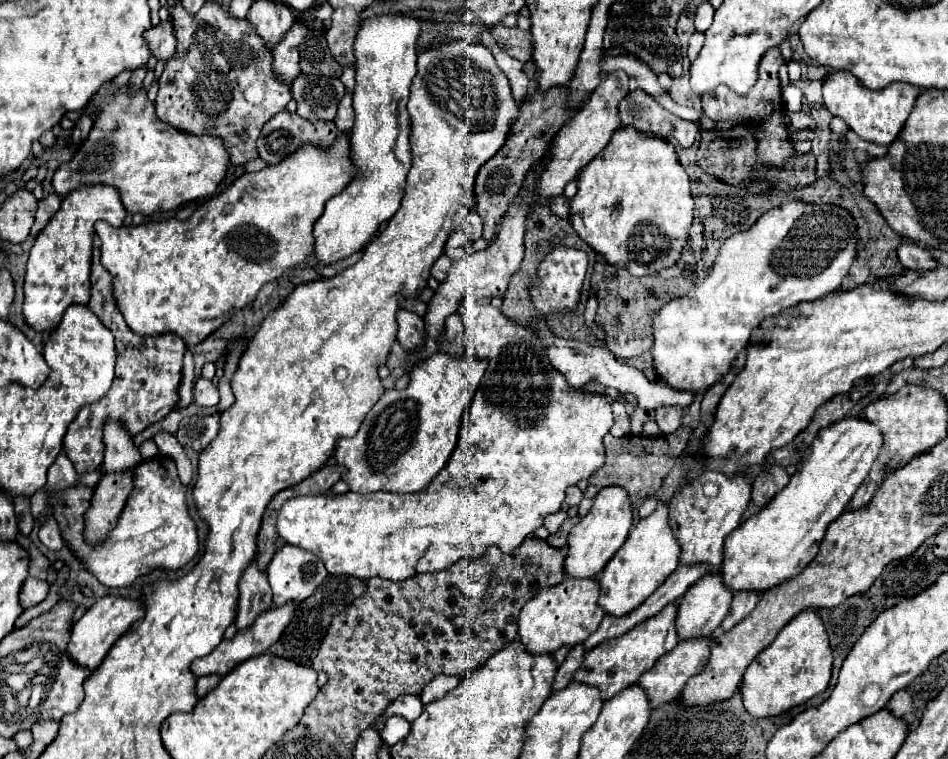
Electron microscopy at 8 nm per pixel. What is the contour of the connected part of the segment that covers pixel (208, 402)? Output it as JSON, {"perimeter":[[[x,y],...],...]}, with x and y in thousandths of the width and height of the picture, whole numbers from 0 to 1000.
{"perimeter":[[[209,498],[205,506],[205,532],[209,535],[228,535],[230,532],[230,511],[217,501],[217,498]]]}

